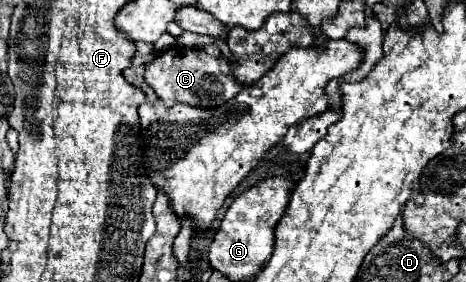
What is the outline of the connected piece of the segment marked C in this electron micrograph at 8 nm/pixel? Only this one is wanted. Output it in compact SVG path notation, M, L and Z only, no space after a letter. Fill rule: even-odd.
M170 48L164 54L156 56L154 62L146 64L146 82L152 86L156 96L164 102L164 106L174 106L176 102L200 106L200 108L216 108L224 106L224 102L232 100L242 88L240 82L230 72L230 60L220 56L208 56L204 50L190 50L190 48Z

